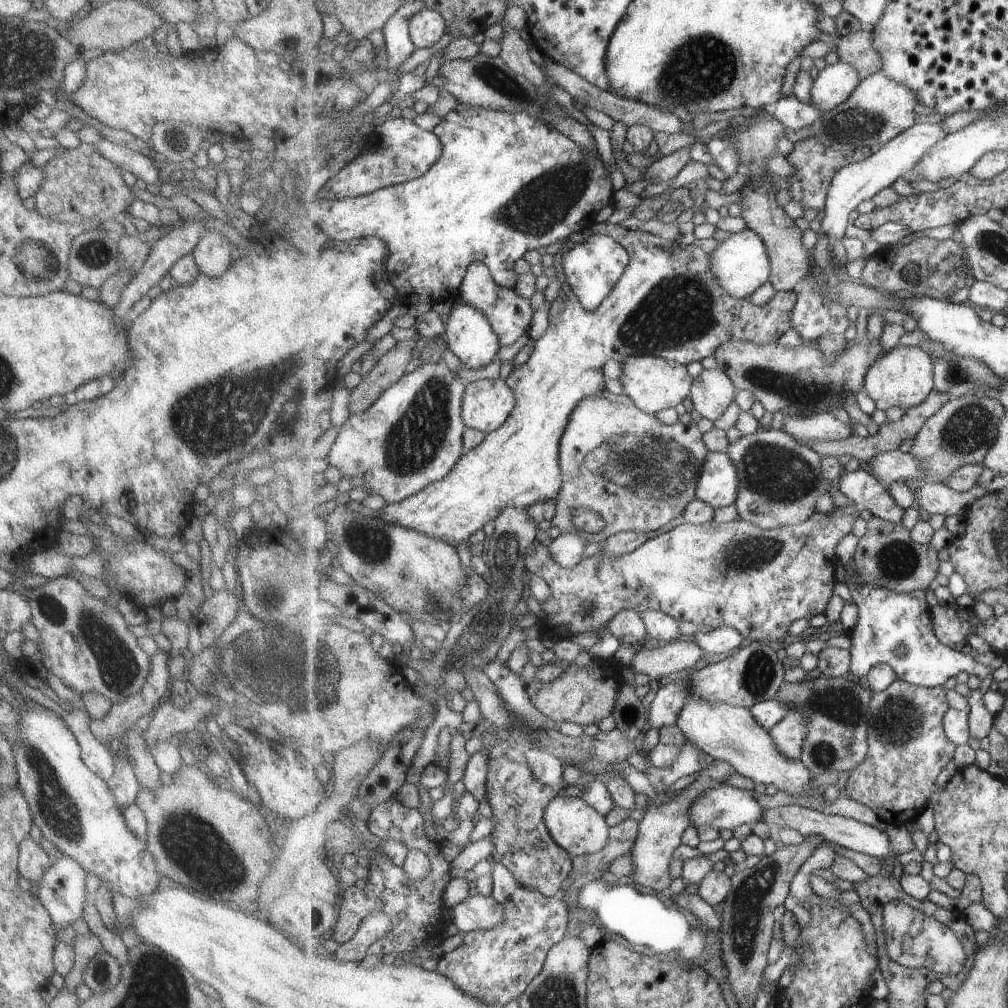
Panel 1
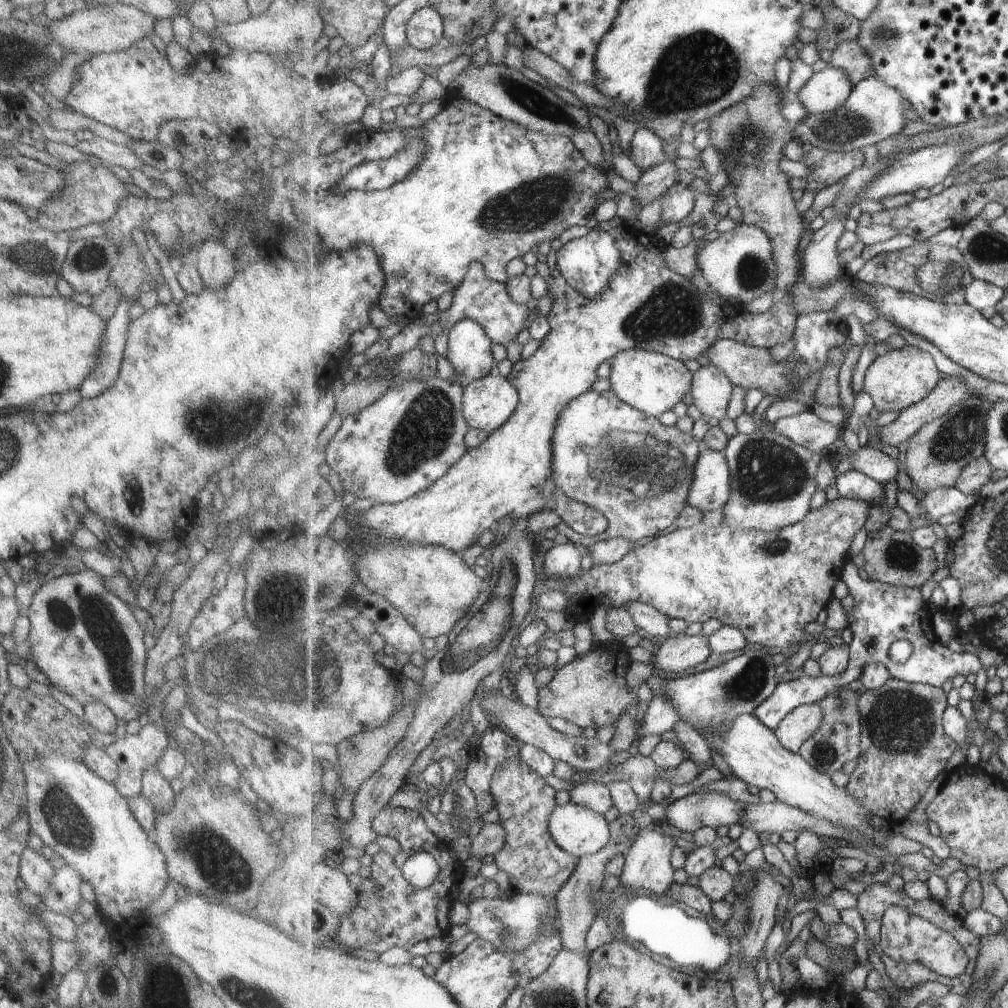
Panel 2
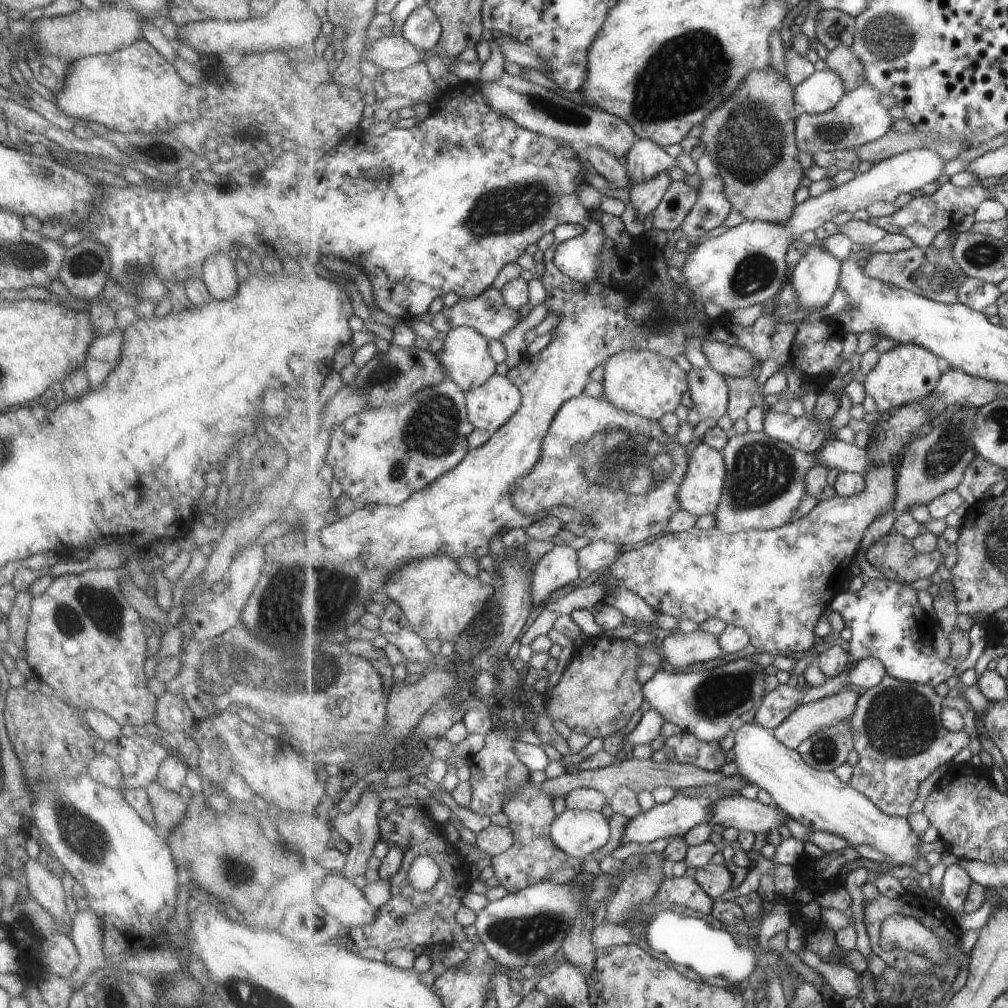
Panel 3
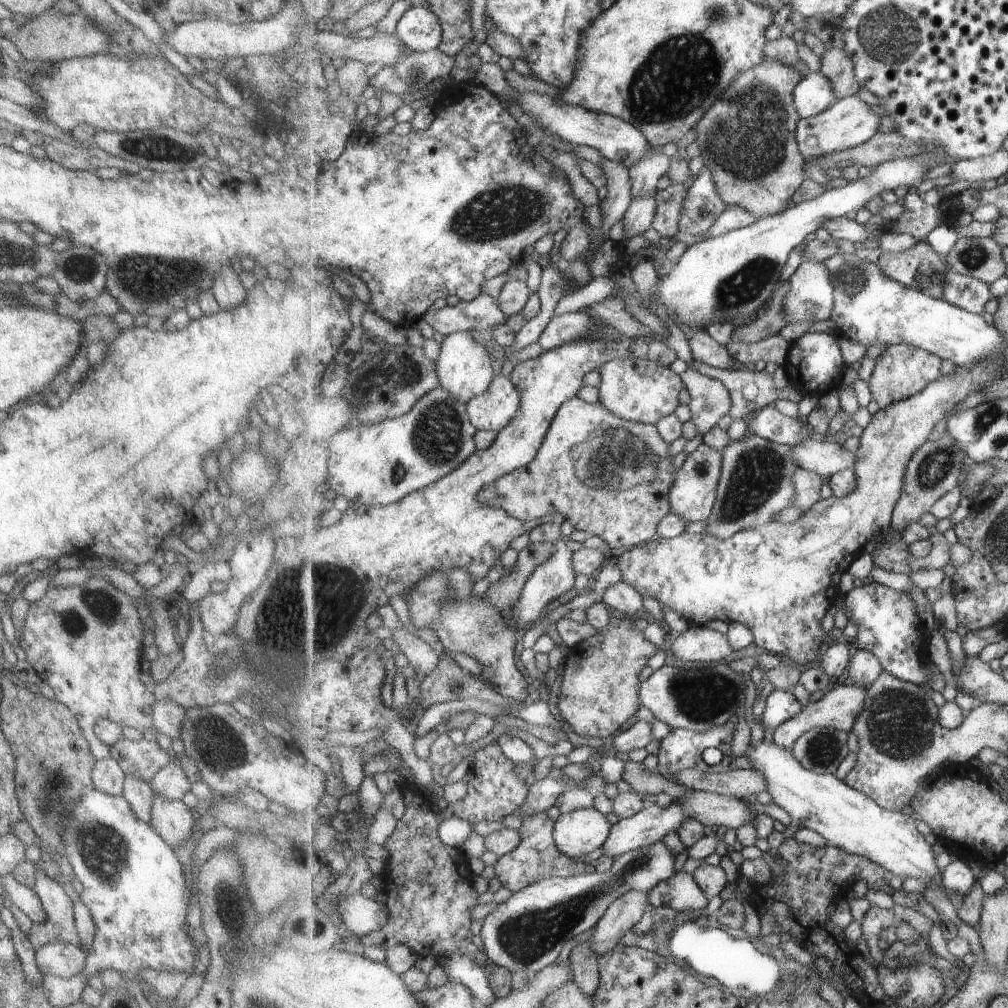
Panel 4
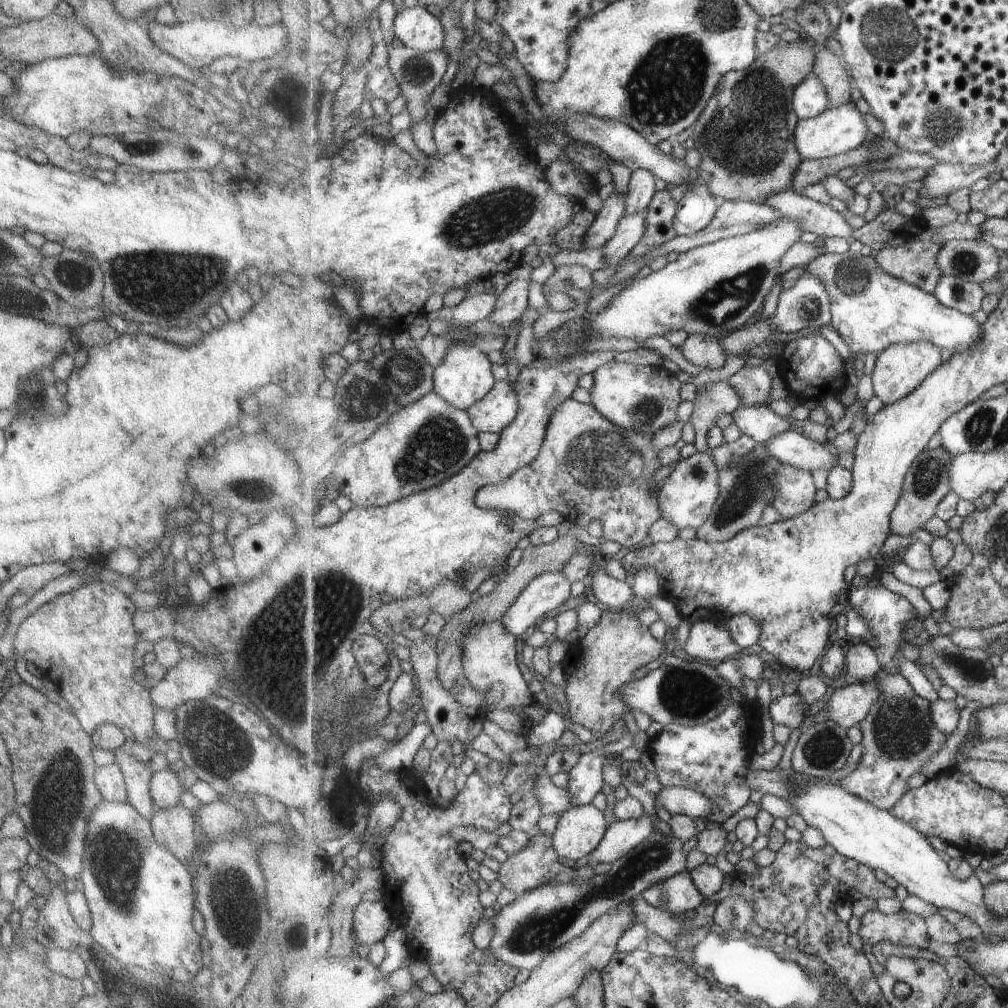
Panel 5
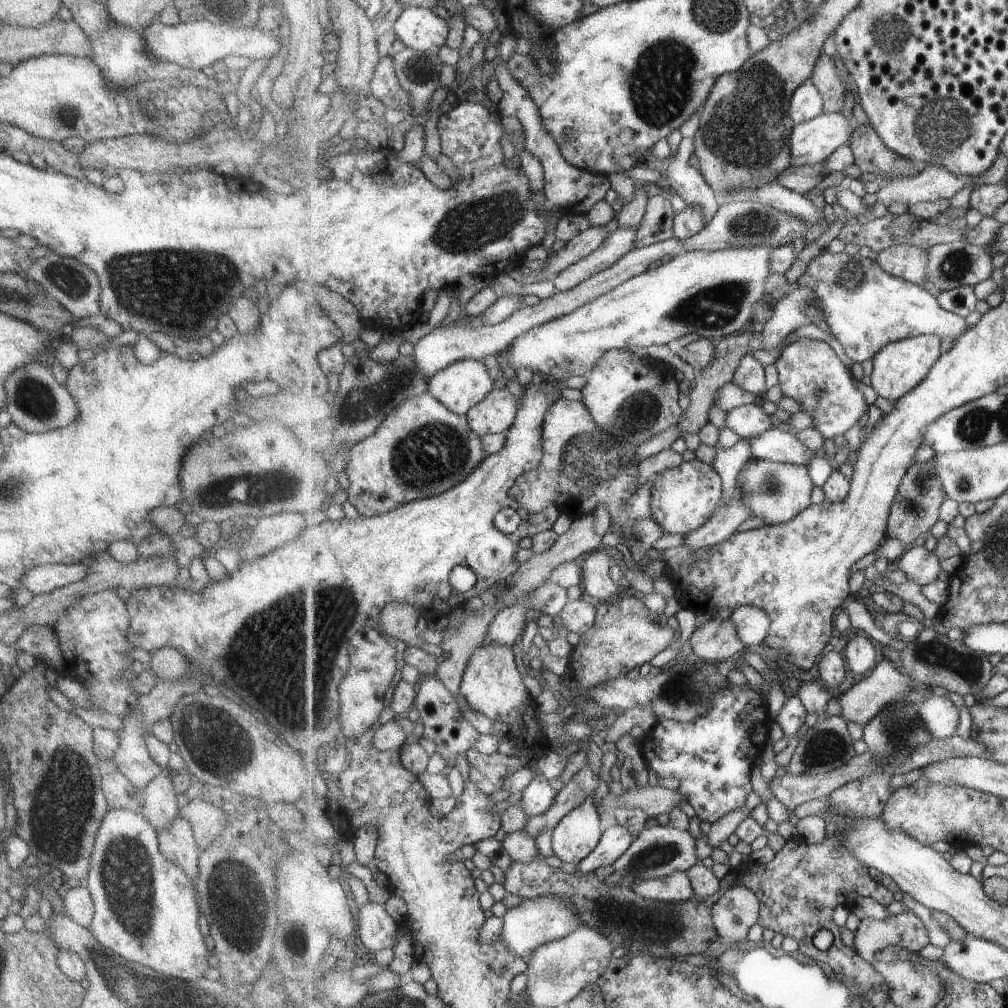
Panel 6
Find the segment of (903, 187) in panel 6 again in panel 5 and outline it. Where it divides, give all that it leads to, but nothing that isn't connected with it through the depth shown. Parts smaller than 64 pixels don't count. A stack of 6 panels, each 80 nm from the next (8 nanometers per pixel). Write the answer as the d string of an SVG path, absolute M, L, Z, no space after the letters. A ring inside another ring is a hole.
M995 161L981 167L937 163L928 170L928 175L922 180L924 187L920 190L930 199L947 199L959 189L970 189L977 180L988 177L997 168Z

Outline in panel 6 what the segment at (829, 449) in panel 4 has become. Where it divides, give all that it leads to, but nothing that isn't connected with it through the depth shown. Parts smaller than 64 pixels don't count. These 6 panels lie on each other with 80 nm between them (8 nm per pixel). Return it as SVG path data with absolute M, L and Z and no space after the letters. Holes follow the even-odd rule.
M771 428L755 438L748 440L752 456L765 461L777 463L791 463L808 466L811 459L821 455L817 451L811 451L801 444L801 440L796 434Z

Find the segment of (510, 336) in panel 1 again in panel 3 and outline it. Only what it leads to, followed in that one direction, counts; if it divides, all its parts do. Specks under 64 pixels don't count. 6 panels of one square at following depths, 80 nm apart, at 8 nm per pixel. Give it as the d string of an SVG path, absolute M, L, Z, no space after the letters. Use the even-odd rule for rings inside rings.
M487 288L474 299L459 299L459 301L452 307L443 308L443 310L435 313L432 316L431 325L435 328L439 336L446 337L453 329L459 327L471 327L478 330L483 336L488 339L498 339L511 328L517 326L517 318L519 318L517 311L511 310L505 302L503 293L497 288Z

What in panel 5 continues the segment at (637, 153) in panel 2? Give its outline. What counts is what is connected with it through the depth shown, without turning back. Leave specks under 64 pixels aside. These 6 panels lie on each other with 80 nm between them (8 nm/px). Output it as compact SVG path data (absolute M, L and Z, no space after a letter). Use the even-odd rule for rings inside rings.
M643 168L632 172L628 183L627 210L625 216L647 210L657 193L655 182L658 177Z

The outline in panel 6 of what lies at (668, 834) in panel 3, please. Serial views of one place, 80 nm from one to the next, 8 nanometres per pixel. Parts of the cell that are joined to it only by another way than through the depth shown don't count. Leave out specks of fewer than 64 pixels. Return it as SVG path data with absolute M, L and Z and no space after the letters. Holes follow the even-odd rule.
M613 826L605 831L602 841L599 842L594 853L586 860L583 860L576 871L579 874L590 874L592 871L597 871L599 868L614 865L619 859L623 857L629 850L629 846L641 834L629 830L627 826Z

